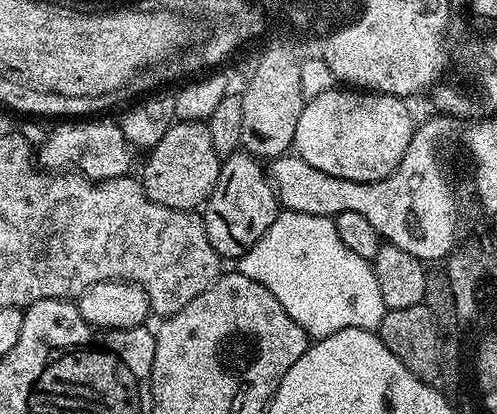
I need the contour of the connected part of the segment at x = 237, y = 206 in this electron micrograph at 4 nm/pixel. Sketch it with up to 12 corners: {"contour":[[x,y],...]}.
{"contour":[[251,153],[223,158],[202,206],[210,247],[244,256],[281,212]]}

